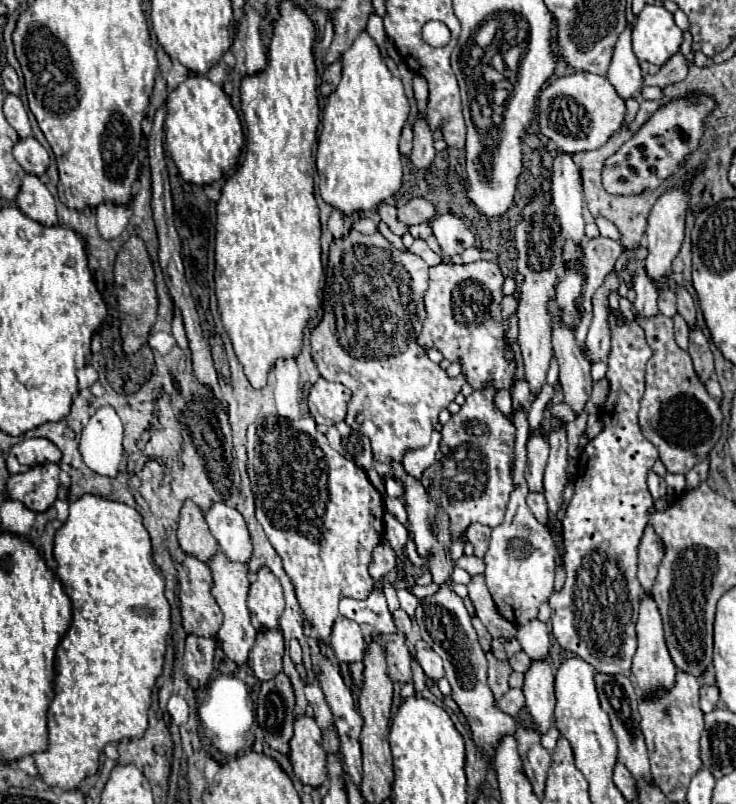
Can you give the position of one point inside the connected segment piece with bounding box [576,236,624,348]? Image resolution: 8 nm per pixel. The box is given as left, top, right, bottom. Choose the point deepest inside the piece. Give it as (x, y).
(600, 254)

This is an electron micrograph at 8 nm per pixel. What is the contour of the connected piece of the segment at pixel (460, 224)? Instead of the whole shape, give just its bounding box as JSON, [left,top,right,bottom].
[432,212,474,262]

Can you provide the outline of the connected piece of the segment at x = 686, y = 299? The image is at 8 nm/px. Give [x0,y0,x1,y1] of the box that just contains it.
[674,286,696,328]

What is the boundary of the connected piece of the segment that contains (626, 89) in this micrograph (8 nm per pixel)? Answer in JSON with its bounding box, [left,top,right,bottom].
[606,28,642,100]

